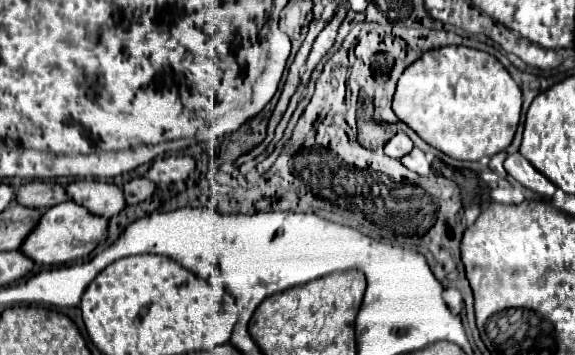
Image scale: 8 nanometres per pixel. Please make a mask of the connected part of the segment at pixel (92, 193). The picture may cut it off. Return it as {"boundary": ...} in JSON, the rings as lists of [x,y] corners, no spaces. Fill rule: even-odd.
{"boundary":[[[77,180],[67,186],[73,202],[85,206],[97,216],[113,218],[127,206],[127,196],[121,186],[97,182],[97,180]]]}

